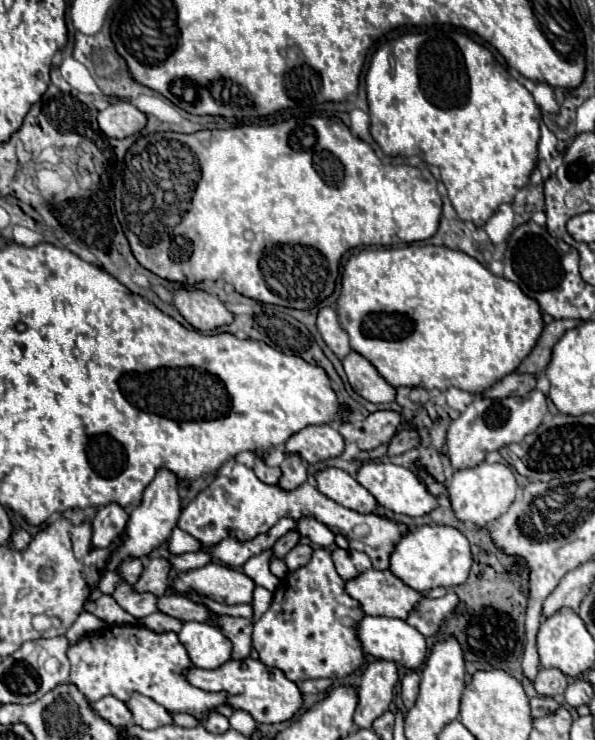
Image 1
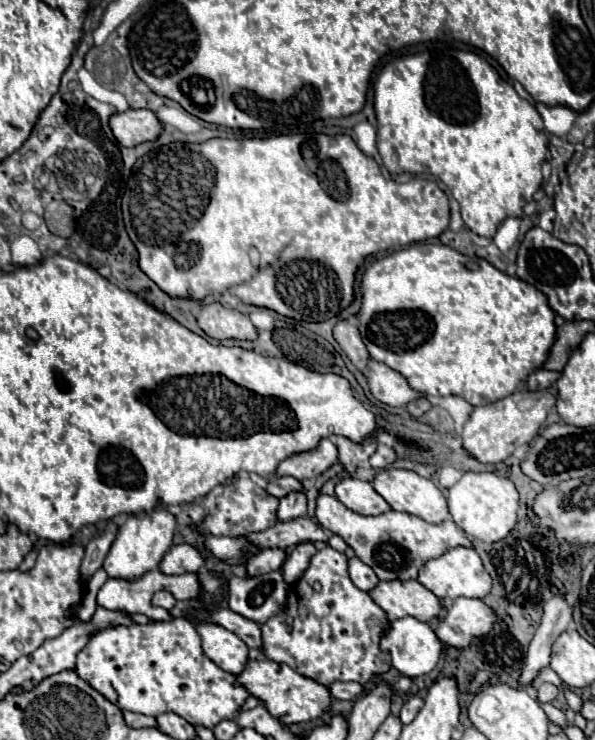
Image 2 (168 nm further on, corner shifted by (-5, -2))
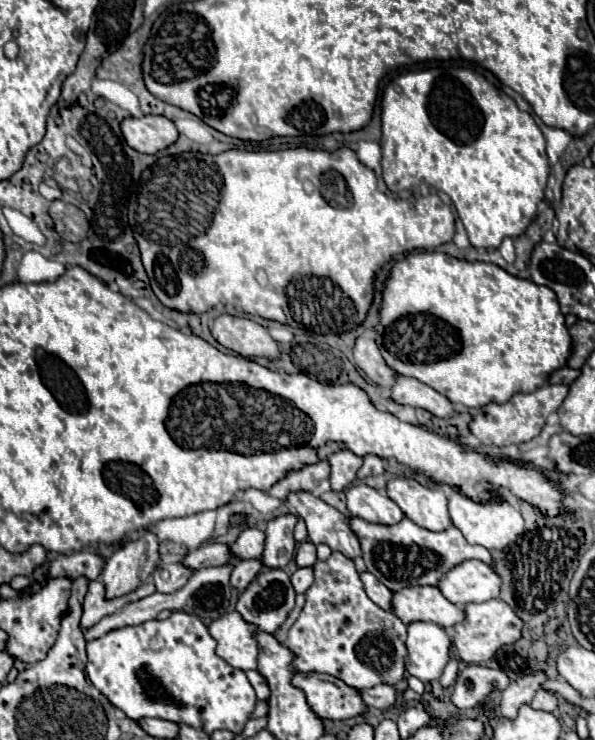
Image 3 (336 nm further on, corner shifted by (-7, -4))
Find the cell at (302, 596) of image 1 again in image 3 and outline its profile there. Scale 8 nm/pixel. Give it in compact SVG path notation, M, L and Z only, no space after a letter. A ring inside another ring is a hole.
M333 552L313 568L315 582L305 592L305 606L283 642L297 656L293 666L299 672L323 672L341 678L359 690L401 682L405 676L407 626L393 612L385 612L369 600L351 558ZM371 614L377 616L377 622L369 620ZM385 620L391 622L391 628L383 626Z

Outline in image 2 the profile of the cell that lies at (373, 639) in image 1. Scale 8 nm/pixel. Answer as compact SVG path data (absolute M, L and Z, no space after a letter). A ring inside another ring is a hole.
M407 616L407 618L401 618L401 620L389 622L387 630L381 634L381 650L391 654L393 668L397 668L401 674L405 674L409 678L417 678L417 676L429 674L437 666L439 654L441 654L441 642L433 634L429 624Z

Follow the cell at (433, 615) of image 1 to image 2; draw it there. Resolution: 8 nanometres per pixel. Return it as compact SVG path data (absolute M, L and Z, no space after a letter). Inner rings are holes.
M455 598L443 620L429 622L435 636L455 648L467 648L473 636L483 636L493 628L495 614L477 598Z

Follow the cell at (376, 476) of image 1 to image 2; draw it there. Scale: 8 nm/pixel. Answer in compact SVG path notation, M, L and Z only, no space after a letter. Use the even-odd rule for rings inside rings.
M399 468L381 470L373 480L373 488L397 512L419 516L421 520L431 522L431 524L439 524L449 518L449 506L447 506L445 496L441 494L441 490L429 478L423 478L413 470L399 470Z

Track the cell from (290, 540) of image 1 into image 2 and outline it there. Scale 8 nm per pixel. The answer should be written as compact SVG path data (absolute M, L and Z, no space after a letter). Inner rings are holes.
M279 548L261 550L257 556L247 560L247 574L261 576L261 574L267 574L271 570L279 570L281 564L285 562L285 558L287 558L285 550L279 550Z

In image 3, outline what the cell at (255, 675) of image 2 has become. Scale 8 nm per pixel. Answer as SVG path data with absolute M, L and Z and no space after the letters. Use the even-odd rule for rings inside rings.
M297 672L293 676L293 684L305 692L309 706L319 718L347 720L365 714L367 710L359 690L347 686L335 676L317 672Z

